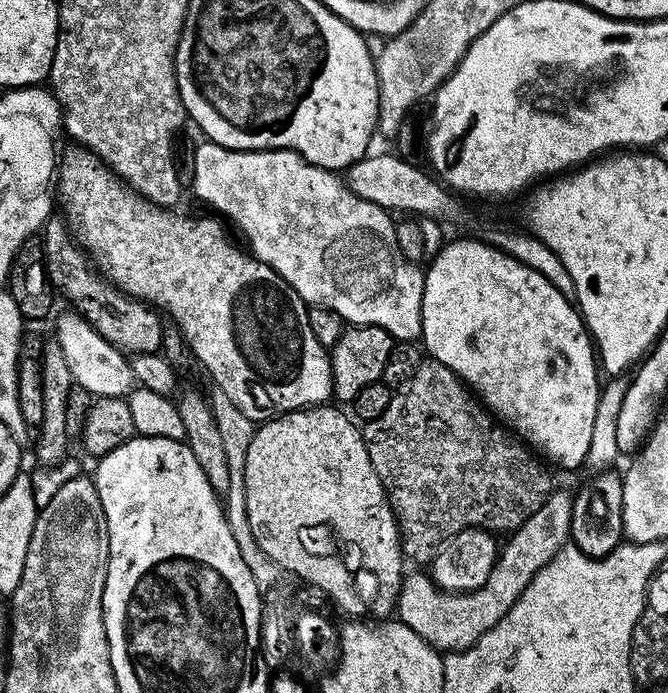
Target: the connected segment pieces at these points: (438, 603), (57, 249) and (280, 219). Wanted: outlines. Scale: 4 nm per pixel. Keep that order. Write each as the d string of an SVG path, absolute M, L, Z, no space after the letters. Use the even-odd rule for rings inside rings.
M553 494L542 502L538 510L522 526L516 529L503 541L499 549L494 570L490 570L490 578L473 592L457 592L455 594L443 590L434 590L434 585L427 575L409 575L400 586L400 599L398 601L398 619L400 623L410 626L414 634L418 634L441 653L460 652L468 648L490 626L498 626L502 618L522 598L522 590L530 586L534 574L542 570L562 550L570 540L570 522L572 521L572 496L559 496ZM416 591L428 596L423 600L416 596ZM400 612L400 613L399 613Z
M49 219L42 229L44 265L53 289L70 300L73 304L71 307L88 321L88 325L121 352L160 352L166 327L161 313L145 301L126 295L111 280L105 280L94 267L88 253L70 235L69 225L63 219L56 219Z
M211 142L196 144L196 157L194 158L194 178L192 179L191 191L196 191L196 196L200 200L205 200L212 208L217 208L220 212L225 212L238 227L244 231L244 236L248 239L247 247L251 255L260 260L266 266L270 266L277 274L284 279L296 293L304 299L304 303L317 308L333 308L339 316L349 325L373 324L382 330L386 330L392 335L393 341L402 340L419 341L421 339L420 327L422 326L422 294L424 293L424 272L419 263L410 261L398 250L398 234L396 233L397 221L385 209L377 204L366 202L358 198L348 190L347 183L340 180L335 171L319 168L310 162L306 162L296 152L286 152L283 150L269 150L266 152L235 152L232 148L223 148Z

